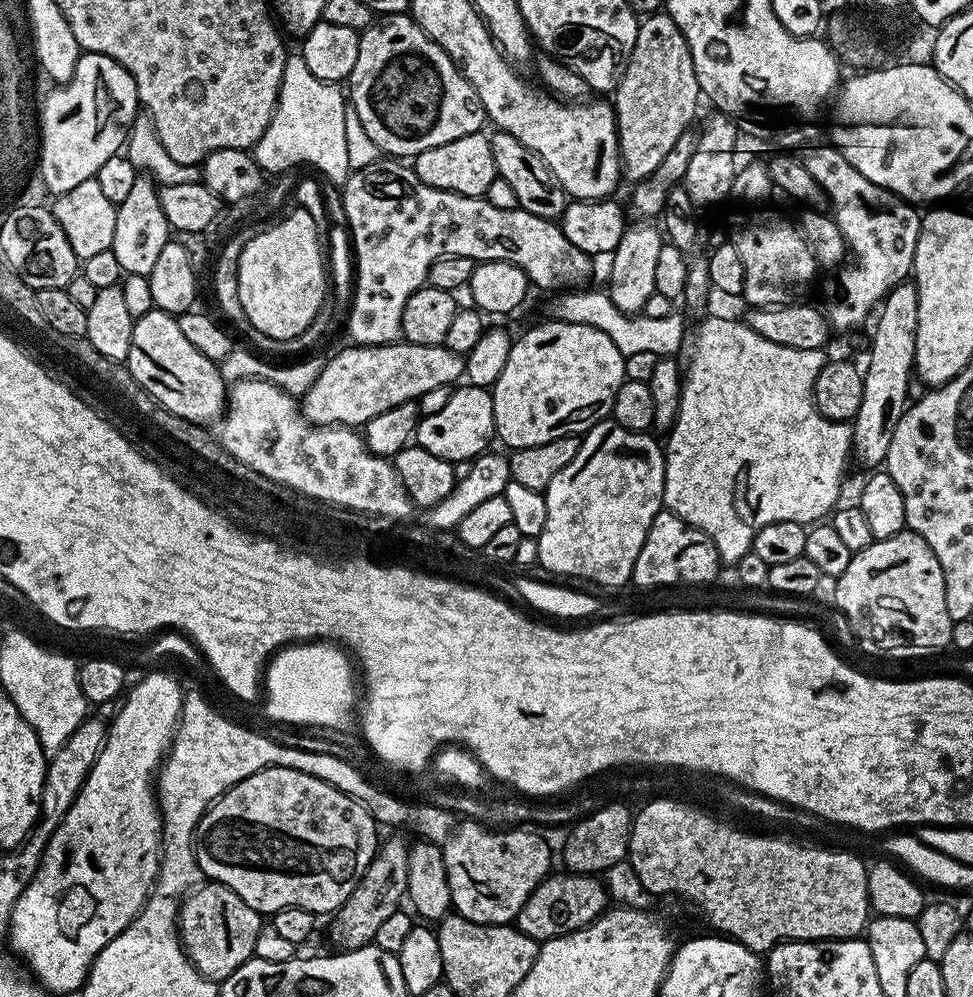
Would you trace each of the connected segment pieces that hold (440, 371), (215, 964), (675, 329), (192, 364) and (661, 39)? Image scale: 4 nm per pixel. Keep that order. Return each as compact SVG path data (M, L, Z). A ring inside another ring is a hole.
M397 342L378 346L347 346L329 364L320 369L318 378L302 396L302 411L312 424L321 426L363 426L370 418L394 406L419 401L426 390L452 386L466 372L465 357L443 344L422 346Z
M204 882L183 897L178 908L180 942L188 960L207 980L224 981L254 956L262 927L261 913L255 912L234 890L224 884Z
M568 290L552 304L551 319L570 322L571 324L585 324L594 330L602 330L622 355L639 354L650 350L657 358L672 358L683 349L686 343L686 328L684 320L679 316L679 311L673 310L666 318L650 318L643 314L629 314L618 310L609 298L607 291L580 292L584 290Z
M154 306L146 314L135 317L132 326L132 333L130 334L130 354L128 355L126 361L126 367L132 377L137 380L137 382L139 382L139 384L141 384L142 387L150 393L150 395L152 395L153 400L158 401L159 404L165 408L165 410L167 410L170 414L174 414L178 418L189 421L196 426L208 426L208 423L210 423L211 420L212 423L219 421L220 417L224 414L224 409L226 407L226 383L223 377L220 376L220 369L217 361L206 358L206 354L201 354L196 347L194 347L191 342L185 338L182 334L182 330L180 329L179 319L177 319L177 317L171 312L164 312L162 309Z
M657 10L639 21L634 50L614 93L616 133L620 135L620 163L625 181L646 179L662 158L674 150L674 142L689 131L696 107L702 104L702 93L694 70L690 46L667 11Z

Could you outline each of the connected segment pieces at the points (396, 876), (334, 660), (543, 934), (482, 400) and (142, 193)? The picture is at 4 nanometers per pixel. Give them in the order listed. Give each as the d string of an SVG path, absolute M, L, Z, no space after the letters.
M388 840L379 845L376 857L366 874L354 886L350 898L341 908L336 909L332 920L332 940L340 950L365 947L375 941L382 922L390 918L390 914L401 911L405 903L408 891L408 849L407 843L403 844L400 840Z
M309 641L288 645L280 649L265 667L266 712L278 722L320 725L344 732L352 724L354 726L356 688L358 692L354 674L356 672L351 657L335 643Z
M549 874L532 891L530 898L522 906L514 924L520 931L538 942L552 940L555 936L565 936L574 930L593 924L603 916L610 904L605 881L592 874Z
M475 386L457 387L452 396L438 410L438 414L423 417L416 425L415 443L422 450L430 450L430 454L438 454L438 458L459 462L473 461L482 453L489 451L491 440L494 440L494 406L492 393L488 388Z
M137 175L126 202L119 204L116 210L114 242L111 246L114 258L118 258L118 266L122 266L125 274L147 277L154 270L154 262L158 262L158 254L162 254L162 246L168 243L170 229L166 214L160 205L158 185L147 175Z

